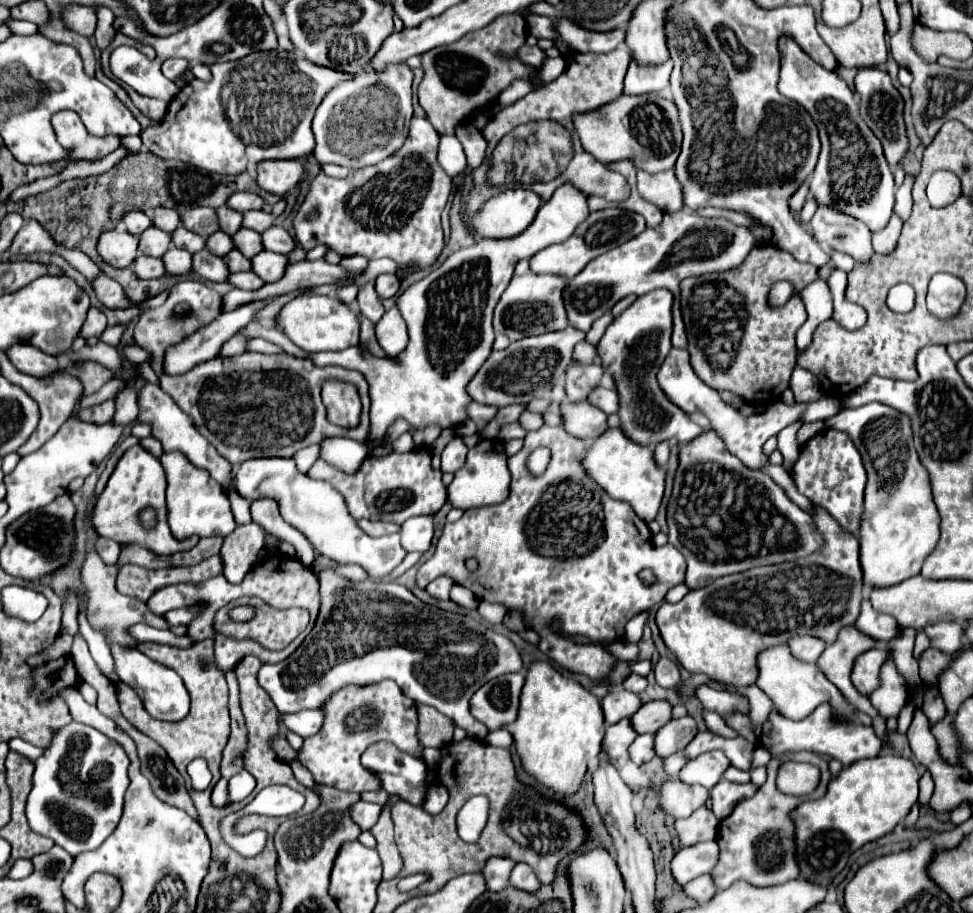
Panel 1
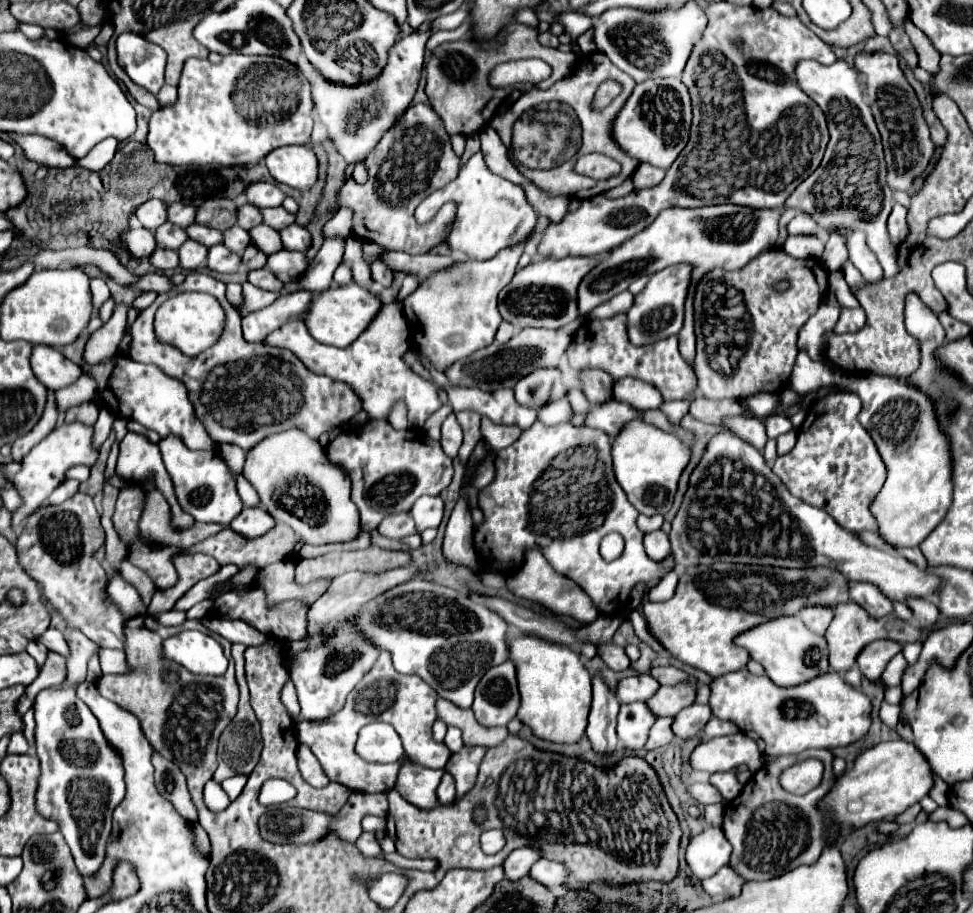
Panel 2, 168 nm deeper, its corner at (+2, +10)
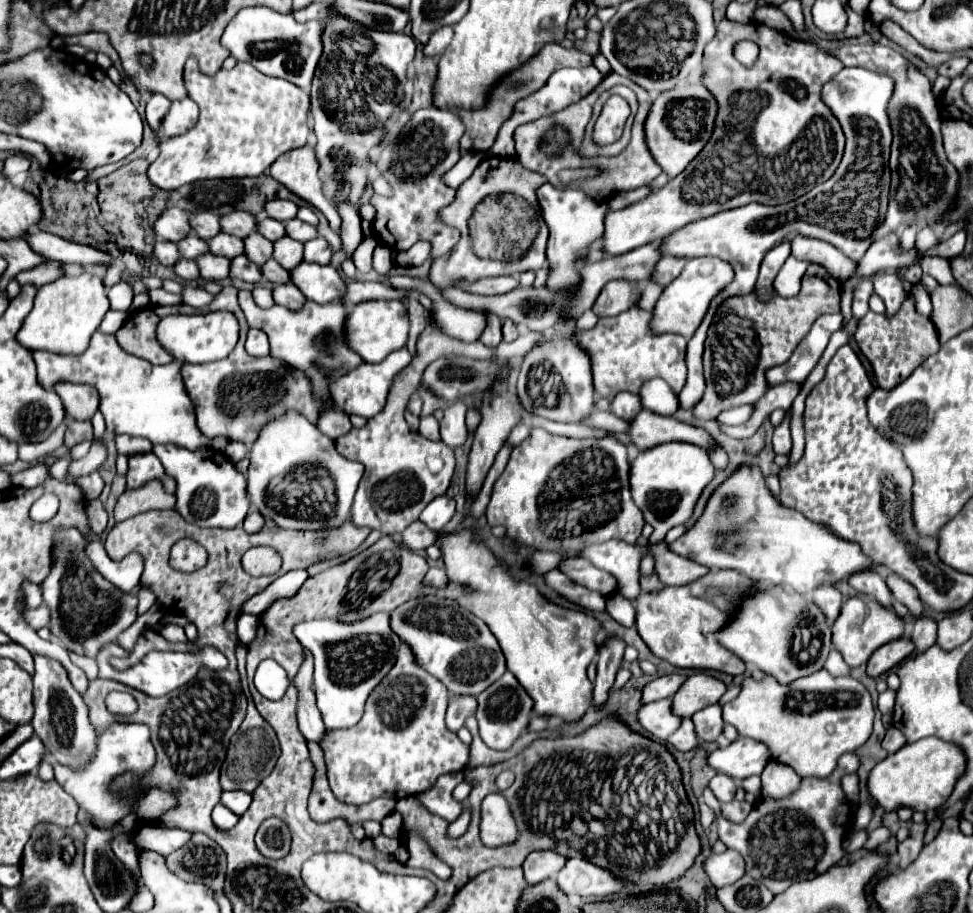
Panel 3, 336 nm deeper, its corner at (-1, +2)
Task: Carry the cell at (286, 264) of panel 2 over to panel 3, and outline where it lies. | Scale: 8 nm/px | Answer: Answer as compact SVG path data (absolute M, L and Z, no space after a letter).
M301 262L289 270L289 274L291 282L305 294L305 298L317 304L329 304L345 292L345 280L333 266Z

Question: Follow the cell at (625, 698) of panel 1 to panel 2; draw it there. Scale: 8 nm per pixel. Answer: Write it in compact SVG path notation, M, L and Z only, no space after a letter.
M638 674L638 676L628 676L618 684L616 696L620 698L622 704L646 702L656 694L658 688L660 684L650 674Z

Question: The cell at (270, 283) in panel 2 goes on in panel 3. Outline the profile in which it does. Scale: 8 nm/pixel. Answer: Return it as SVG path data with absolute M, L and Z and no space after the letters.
M291 282L287 284L273 284L271 286L273 292L273 300L279 306L285 306L289 310L299 310L305 302L305 296L301 294L301 290L297 290L297 286L293 286Z

